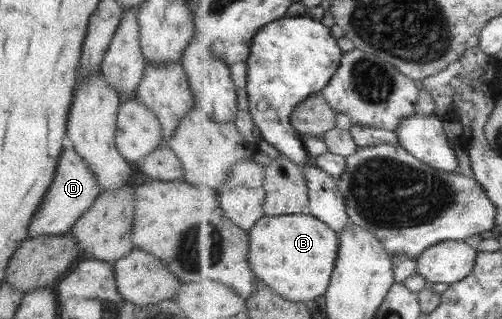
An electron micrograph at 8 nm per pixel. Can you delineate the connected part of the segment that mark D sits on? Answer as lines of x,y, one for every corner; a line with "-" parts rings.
65,144
57,161
56,171
53,181
49,184
47,192
39,202
39,206
27,226
27,237
36,237
42,235
60,235
70,231
75,220
89,209
93,200
99,195
101,189
97,185
95,175
91,169
78,157
77,153

